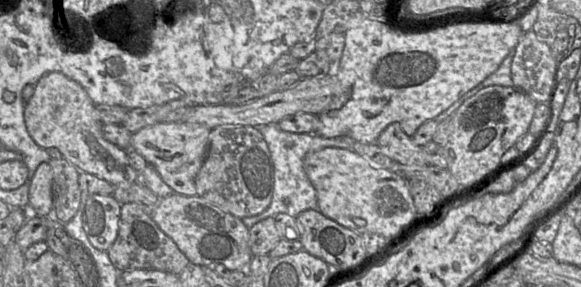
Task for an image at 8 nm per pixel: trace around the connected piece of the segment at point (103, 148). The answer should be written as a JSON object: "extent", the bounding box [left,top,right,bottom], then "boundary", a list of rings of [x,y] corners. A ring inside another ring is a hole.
{"extent":[24,72,137,187],"boundary":[[[50,72],[36,82],[35,91],[24,106],[24,120],[28,133],[37,145],[43,149],[56,148],[61,152],[64,159],[80,172],[92,174],[114,187],[123,183],[134,183],[137,172],[130,165],[126,151],[104,138],[103,124],[95,104],[81,85],[64,74]]]}

